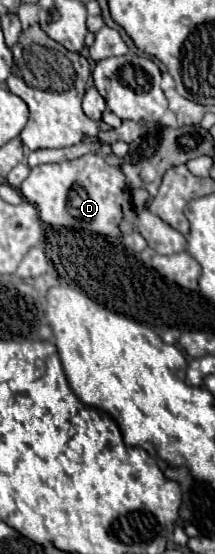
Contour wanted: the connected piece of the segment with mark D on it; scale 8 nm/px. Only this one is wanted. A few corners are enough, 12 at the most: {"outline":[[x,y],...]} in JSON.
{"outline":[[100,155],[38,165],[20,193],[52,227],[136,231]]}

